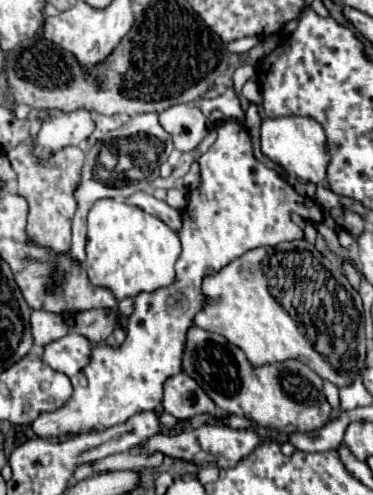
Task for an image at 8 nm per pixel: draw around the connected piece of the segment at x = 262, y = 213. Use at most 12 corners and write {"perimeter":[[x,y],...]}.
{"perimeter":[[223,122],[199,158],[177,280],[135,296],[125,342],[95,346],[39,438],[157,410],[181,372],[201,278],[301,240],[311,198]]}

